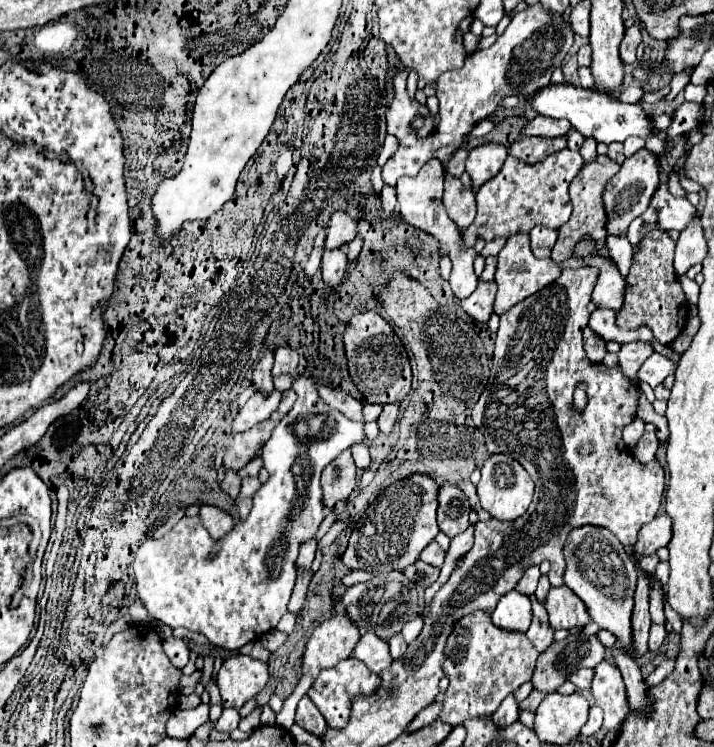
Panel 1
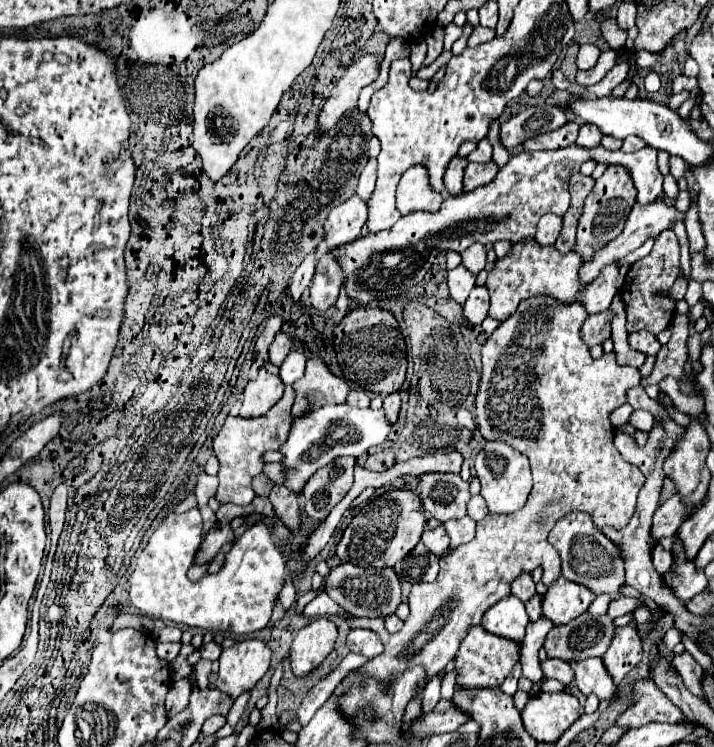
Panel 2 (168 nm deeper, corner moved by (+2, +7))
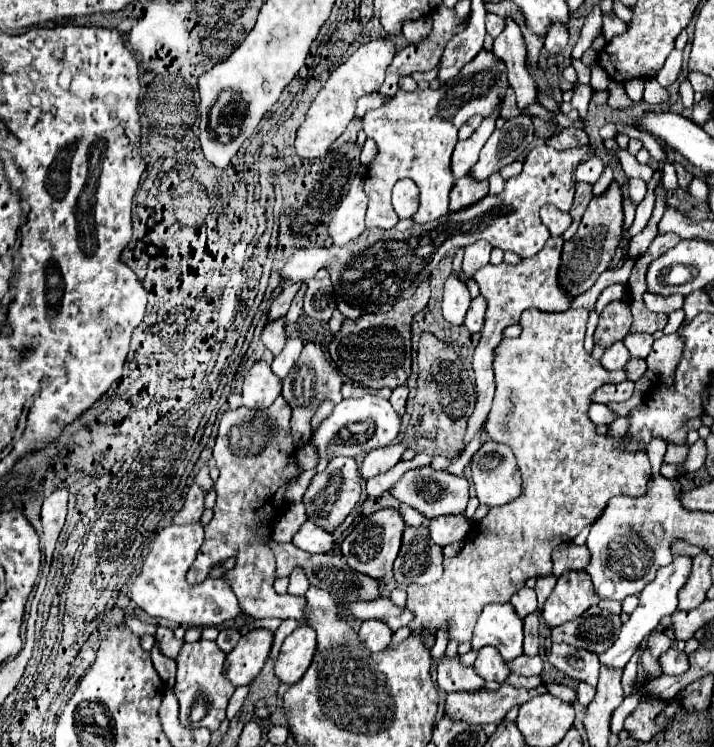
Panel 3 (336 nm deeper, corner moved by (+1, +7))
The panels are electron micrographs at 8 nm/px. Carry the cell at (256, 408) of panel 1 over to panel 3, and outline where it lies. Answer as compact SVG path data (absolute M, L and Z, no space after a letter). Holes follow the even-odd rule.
M258 361L252 365L242 385L242 405L248 409L266 409L282 393L282 381L272 373L270 365Z

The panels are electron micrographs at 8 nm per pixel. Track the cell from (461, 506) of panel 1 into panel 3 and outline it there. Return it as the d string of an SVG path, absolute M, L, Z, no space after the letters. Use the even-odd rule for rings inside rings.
M430 465L404 473L404 477L390 489L390 493L400 503L412 505L416 511L420 511L428 519L434 519L440 515L460 515L466 511L466 503L470 499L468 481L464 477L456 477L456 475L444 473L444 471L434 471L434 469L430 469Z

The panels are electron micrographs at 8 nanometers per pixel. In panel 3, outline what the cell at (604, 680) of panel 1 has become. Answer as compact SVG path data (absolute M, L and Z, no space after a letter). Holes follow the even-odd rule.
M552 645L548 661L572 677L574 681L584 681L592 687L598 683L598 673L600 673L600 661L598 655L592 655L590 651L578 651L576 647L570 645Z

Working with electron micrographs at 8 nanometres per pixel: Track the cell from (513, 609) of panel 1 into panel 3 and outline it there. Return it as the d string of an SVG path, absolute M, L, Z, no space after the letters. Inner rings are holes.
M510 603L486 605L472 637L472 647L494 645L504 661L512 661L524 655L524 623Z

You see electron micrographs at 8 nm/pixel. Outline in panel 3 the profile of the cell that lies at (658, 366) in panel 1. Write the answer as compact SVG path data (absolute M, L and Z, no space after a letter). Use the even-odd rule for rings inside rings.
M618 341L618 343L614 343L612 347L606 349L606 353L604 353L604 357L600 359L600 363L602 363L602 367L606 367L608 371L616 371L616 369L626 367L626 363L630 361L630 357L632 357L632 355L630 355L628 349L624 347L624 343Z

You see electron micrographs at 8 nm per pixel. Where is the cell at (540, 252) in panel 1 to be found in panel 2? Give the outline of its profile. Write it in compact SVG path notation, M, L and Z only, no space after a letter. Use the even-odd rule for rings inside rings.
M547 213L541 217L539 225L537 225L537 243L539 245L553 245L559 231L561 231L561 217L553 215L553 213Z

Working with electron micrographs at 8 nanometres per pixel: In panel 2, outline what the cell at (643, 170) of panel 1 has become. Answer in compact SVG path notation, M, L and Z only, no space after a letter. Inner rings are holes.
M619 165L607 167L607 171L595 181L595 187L593 187L591 195L585 199L583 215L579 219L575 253L581 255L583 263L589 263L591 255L595 255L595 251L599 247L605 247L607 243L611 243L611 239L615 239L623 231L625 219L627 219L635 199L637 199L637 195L635 195L633 181L631 181L629 173L623 167L619 167Z

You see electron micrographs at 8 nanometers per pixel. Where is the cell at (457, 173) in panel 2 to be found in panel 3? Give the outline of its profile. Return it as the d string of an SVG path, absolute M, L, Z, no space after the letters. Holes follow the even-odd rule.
M488 117L488 119L482 121L482 125L474 131L474 135L470 139L458 141L458 145L456 145L454 153L452 153L452 175L456 179L464 177L476 165L480 149L484 147L484 143L488 141L488 137L494 131L494 123L496 123L496 119Z

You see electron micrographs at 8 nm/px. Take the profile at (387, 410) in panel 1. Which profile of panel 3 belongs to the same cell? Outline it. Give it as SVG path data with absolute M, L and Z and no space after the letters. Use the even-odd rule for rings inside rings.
M396 387L390 395L390 403L394 407L394 411L402 417L404 415L404 407L406 407L406 397L408 397L408 389L406 387Z

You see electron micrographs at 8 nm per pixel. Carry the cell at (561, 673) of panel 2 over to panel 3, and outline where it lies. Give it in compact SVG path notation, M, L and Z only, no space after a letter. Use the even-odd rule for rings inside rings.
M522 655L520 659L514 659L512 663L508 663L510 671L514 671L516 675L542 675L544 671L544 663L542 663L542 657L536 655L536 657L528 657L528 655Z

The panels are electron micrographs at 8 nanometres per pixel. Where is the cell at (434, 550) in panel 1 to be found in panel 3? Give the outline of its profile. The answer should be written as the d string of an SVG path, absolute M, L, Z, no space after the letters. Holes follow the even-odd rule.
M446 515L430 521L430 537L436 545L446 547L454 541L462 541L468 533L468 519L464 515Z

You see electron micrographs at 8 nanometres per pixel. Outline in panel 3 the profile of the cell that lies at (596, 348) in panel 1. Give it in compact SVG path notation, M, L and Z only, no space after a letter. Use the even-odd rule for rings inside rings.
M612 301L600 313L598 327L594 331L594 343L600 347L610 347L622 341L630 329L630 311L626 301Z

